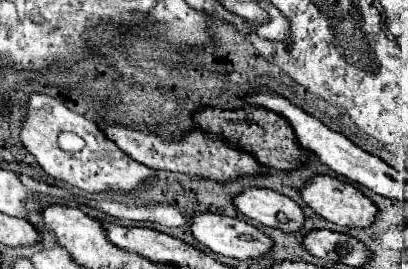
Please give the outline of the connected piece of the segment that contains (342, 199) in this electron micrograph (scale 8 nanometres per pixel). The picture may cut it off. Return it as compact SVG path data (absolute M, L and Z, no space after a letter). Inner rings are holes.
M316 175L304 189L302 189L302 197L304 201L312 207L314 213L322 215L324 219L342 225L342 227L356 227L356 229L364 229L370 227L376 221L376 213L378 207L364 195L360 193L354 185L332 179L332 177L324 177L324 175Z

